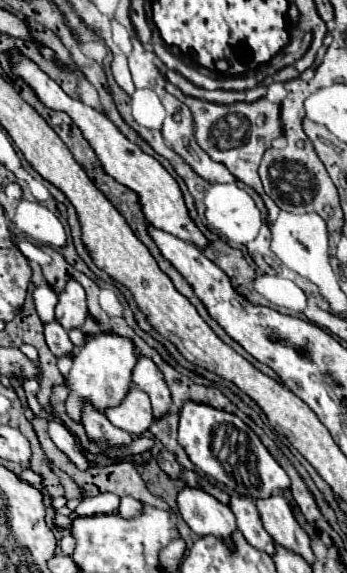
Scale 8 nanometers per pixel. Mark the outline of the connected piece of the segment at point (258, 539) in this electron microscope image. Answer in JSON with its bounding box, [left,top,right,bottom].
[230,493,274,553]

